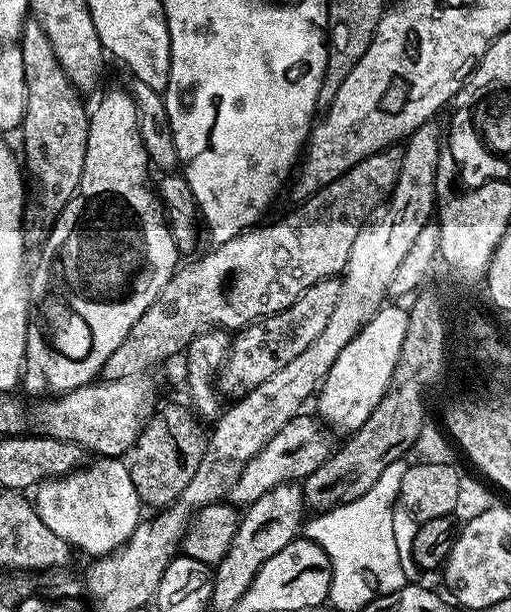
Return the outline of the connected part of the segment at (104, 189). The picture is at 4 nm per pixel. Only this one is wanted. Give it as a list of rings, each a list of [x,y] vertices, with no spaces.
[[[108,91],[91,108],[88,117],[88,136],[86,137],[86,161],[82,165],[80,189],[73,193],[70,201],[55,216],[52,232],[44,243],[49,263],[30,275],[31,298],[38,301],[52,287],[52,279],[60,279],[59,298],[68,303],[69,309],[80,319],[81,324],[90,327],[93,344],[90,353],[81,360],[64,357],[51,345],[46,345],[46,335],[41,324],[36,321],[28,324],[28,340],[24,354],[22,387],[36,397],[65,395],[93,382],[103,372],[106,357],[126,341],[134,321],[150,309],[150,305],[162,293],[166,281],[178,266],[178,248],[162,210],[157,192],[148,184],[150,162],[138,129],[136,103],[131,94],[124,91]]]

